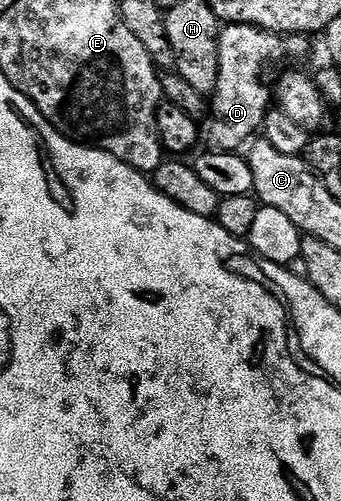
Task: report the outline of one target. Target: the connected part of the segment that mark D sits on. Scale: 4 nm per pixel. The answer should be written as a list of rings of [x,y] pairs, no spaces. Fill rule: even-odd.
[[[227,24],[220,29],[219,79],[215,93],[209,98],[209,117],[205,122],[205,142],[210,149],[242,151],[262,131],[263,121],[273,102],[273,90],[269,82],[267,86],[267,65],[281,61],[286,54],[291,58],[305,57],[311,50],[311,42],[310,37],[302,34],[280,36],[272,34],[270,30],[262,30],[260,26]]]

